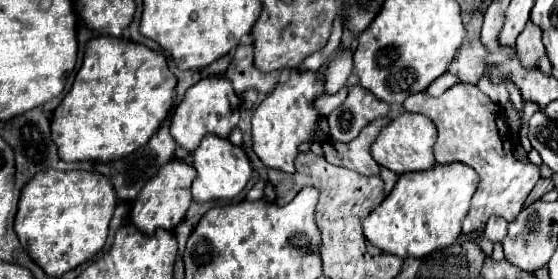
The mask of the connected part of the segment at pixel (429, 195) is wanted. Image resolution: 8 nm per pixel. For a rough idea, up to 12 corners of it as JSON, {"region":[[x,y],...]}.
{"region":[[406,172],[364,220],[400,258],[454,244],[478,174]]}

